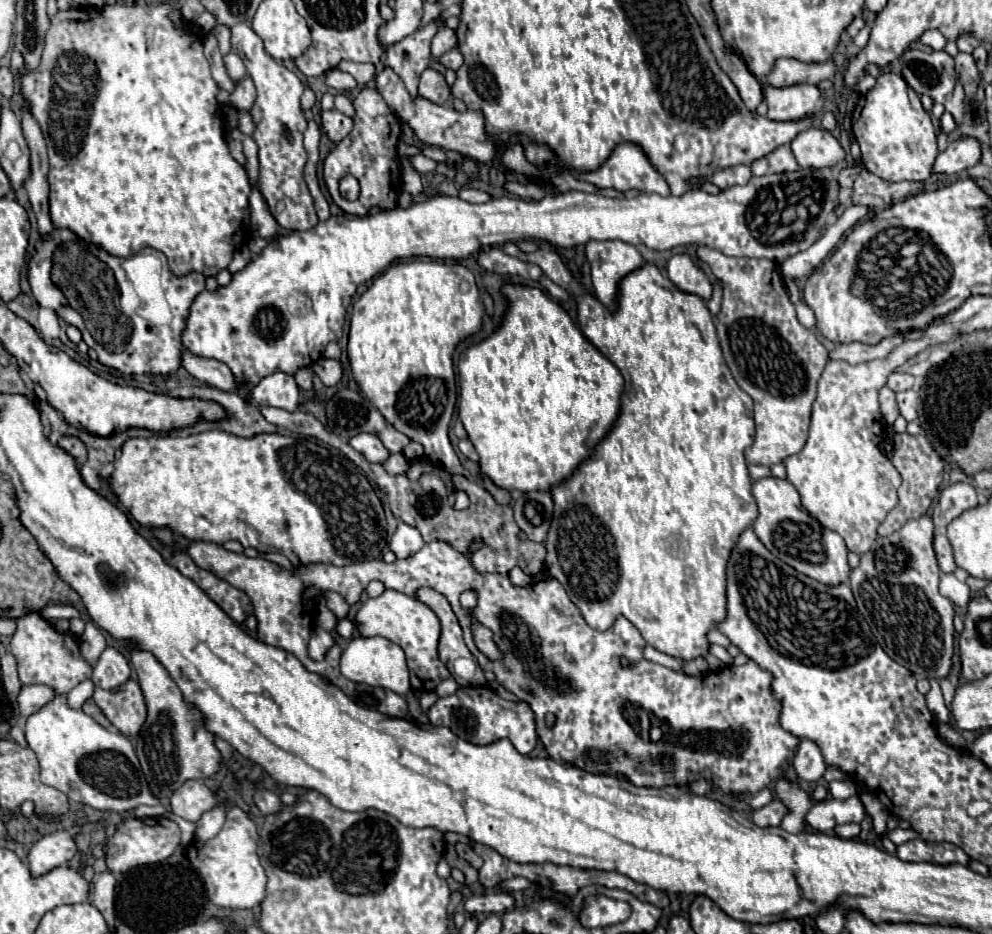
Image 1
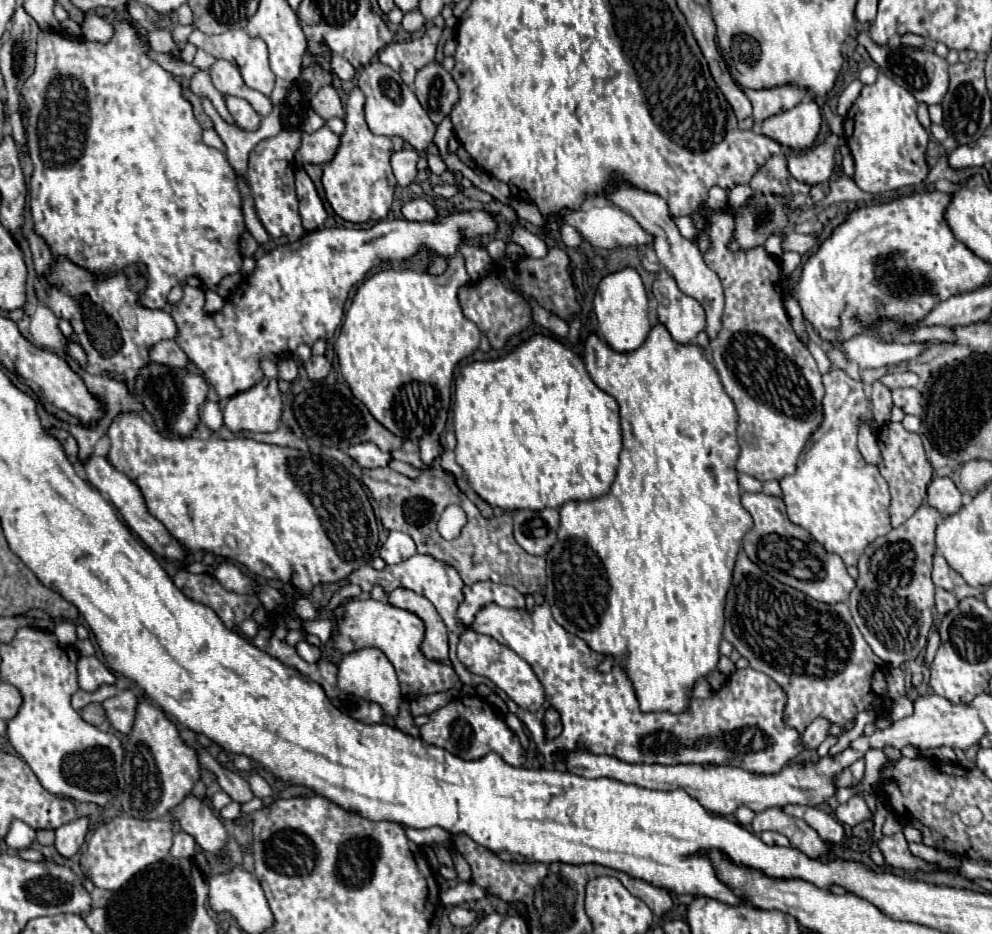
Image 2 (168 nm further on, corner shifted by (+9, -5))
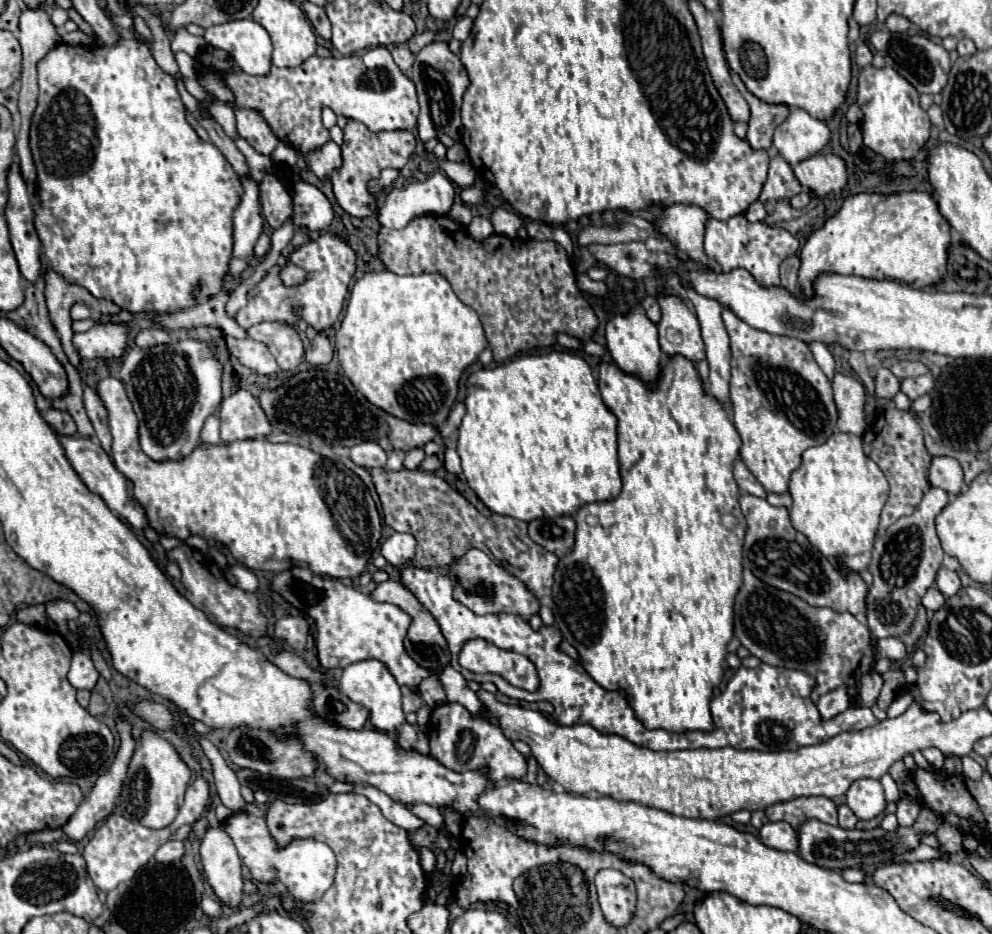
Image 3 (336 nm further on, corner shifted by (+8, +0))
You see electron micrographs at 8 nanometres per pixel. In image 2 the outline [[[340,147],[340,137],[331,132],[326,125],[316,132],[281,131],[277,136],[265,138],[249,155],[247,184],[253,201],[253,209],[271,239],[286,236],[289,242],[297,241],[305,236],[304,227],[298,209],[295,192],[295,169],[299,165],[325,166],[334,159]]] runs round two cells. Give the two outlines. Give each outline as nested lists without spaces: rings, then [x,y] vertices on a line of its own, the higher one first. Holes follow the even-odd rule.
[[[326,125],[316,132],[301,131],[300,147],[294,155],[295,163],[306,167],[307,165],[325,166],[334,159],[340,147],[340,137],[331,132]]]
[[[283,130],[277,136],[261,140],[249,155],[246,181],[250,187],[253,209],[272,240],[286,236],[289,242],[293,242],[305,236],[294,187],[294,172],[298,167],[294,155],[300,147],[300,139],[301,131]]]

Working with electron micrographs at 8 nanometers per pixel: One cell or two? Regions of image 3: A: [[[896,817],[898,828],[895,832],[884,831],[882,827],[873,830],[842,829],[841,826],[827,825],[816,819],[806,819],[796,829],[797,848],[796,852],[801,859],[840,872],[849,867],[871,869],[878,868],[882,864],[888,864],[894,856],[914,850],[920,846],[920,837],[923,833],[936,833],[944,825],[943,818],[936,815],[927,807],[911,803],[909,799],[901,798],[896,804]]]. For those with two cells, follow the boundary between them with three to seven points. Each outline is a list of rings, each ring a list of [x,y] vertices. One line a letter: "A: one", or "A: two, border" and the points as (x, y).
A: two, border (921, 806), (918, 816), (910, 826), (898, 826)

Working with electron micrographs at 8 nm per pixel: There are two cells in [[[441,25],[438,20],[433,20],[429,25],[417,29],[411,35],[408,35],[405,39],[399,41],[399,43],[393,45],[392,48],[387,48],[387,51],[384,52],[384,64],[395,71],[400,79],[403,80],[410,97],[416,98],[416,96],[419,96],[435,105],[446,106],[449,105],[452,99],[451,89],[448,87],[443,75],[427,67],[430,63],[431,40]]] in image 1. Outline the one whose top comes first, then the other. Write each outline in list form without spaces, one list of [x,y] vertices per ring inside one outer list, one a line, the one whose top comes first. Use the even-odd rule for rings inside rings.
[[[433,20],[384,52],[384,64],[399,75],[412,98],[418,96],[420,76],[430,63],[431,40],[441,25]]]
[[[425,69],[418,83],[418,96],[435,105],[449,105],[452,94],[445,77],[436,70]]]

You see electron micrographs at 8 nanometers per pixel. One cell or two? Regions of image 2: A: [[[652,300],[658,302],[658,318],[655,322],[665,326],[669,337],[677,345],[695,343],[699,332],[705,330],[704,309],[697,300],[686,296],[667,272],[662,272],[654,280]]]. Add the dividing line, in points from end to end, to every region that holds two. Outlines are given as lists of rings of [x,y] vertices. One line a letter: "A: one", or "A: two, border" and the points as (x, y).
A: one

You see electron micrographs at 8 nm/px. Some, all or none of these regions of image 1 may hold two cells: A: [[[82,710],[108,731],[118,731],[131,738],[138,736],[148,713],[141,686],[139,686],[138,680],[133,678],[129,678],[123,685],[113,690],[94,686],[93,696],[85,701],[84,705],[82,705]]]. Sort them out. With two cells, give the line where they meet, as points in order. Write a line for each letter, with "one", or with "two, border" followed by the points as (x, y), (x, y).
A: two, border (92, 698), (104, 716), (117, 730)

